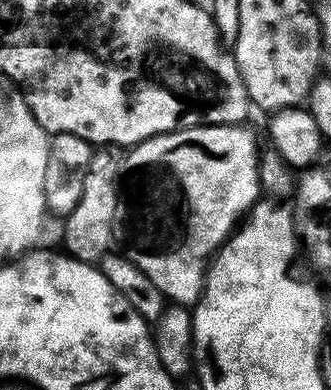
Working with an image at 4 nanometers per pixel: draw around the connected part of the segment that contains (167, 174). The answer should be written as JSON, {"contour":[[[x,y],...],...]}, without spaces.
{"contour":[[[199,124],[196,128],[179,128],[175,132],[166,132],[160,136],[142,140],[140,144],[134,145],[134,147],[126,153],[126,171],[129,173],[129,176],[135,179],[135,184],[139,187],[139,213],[135,216],[135,228],[139,231],[140,242],[147,247],[147,252],[151,255],[151,264],[155,267],[155,269],[153,269],[155,285],[160,288],[168,301],[174,302],[179,306],[191,306],[203,295],[205,281],[209,276],[209,262],[207,264],[207,259],[209,259],[215,251],[218,253],[220,249],[228,243],[229,237],[236,231],[235,223],[237,223],[247,211],[250,213],[252,209],[256,207],[255,199],[258,198],[259,194],[261,195],[259,183],[260,151],[261,144],[255,141],[254,134],[243,124]]]}

